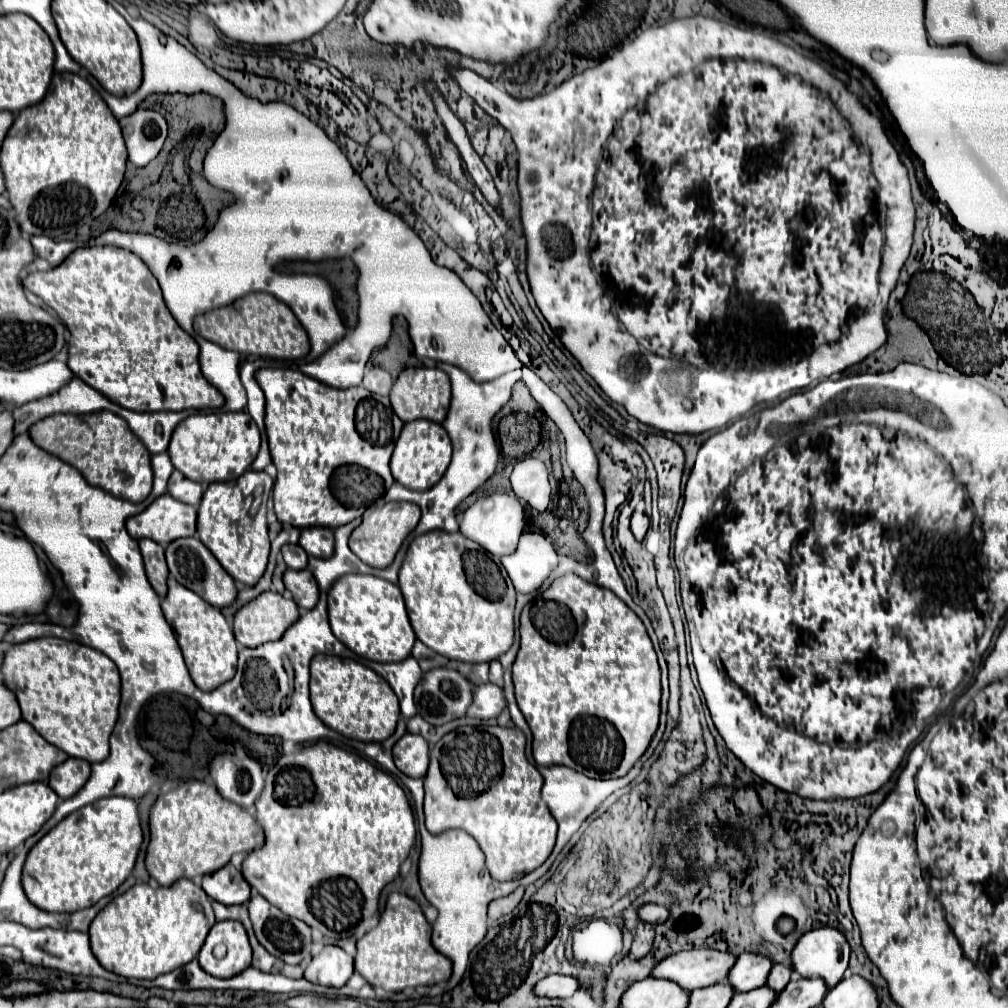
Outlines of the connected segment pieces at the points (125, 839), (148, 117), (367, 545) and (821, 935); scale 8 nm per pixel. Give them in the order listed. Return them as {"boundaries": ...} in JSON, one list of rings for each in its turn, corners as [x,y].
{"boundaries":[[[[110,796],[96,800],[52,828],[24,862],[24,892],[46,912],[76,912],[112,894],[136,864],[144,832],[138,804],[132,798]]],[[[136,110],[120,120],[122,134],[128,146],[128,156],[134,166],[152,162],[168,136],[168,124],[162,114],[154,110]]],[[[386,502],[384,506],[372,508],[362,524],[350,536],[350,550],[368,566],[388,568],[394,562],[396,552],[400,550],[404,538],[416,528],[420,520],[420,508],[412,502]]],[[[832,926],[806,932],[792,952],[794,970],[804,978],[822,976],[828,988],[834,988],[842,980],[848,960],[850,944],[844,932]]]]}

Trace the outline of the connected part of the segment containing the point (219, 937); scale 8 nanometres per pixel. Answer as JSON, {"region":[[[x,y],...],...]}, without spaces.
{"region":[[[216,922],[198,954],[200,966],[216,978],[232,978],[252,962],[252,948],[242,924]]]}

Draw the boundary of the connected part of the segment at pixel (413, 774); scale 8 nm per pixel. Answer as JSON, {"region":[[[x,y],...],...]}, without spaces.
{"region":[[[404,734],[394,746],[394,762],[410,778],[424,778],[428,770],[428,742],[416,734]]]}

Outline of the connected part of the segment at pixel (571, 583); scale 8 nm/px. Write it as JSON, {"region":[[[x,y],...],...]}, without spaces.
{"region":[[[566,574],[562,578],[556,578],[548,590],[540,592],[532,602],[528,602],[524,606],[522,616],[520,616],[520,652],[518,652],[516,662],[512,666],[512,678],[514,678],[518,706],[520,706],[522,714],[526,716],[526,722],[528,722],[532,736],[534,736],[532,754],[540,766],[562,764],[562,766],[574,768],[582,774],[588,774],[590,778],[622,778],[644,756],[644,752],[648,750],[648,746],[658,730],[660,696],[662,696],[660,666],[658,666],[658,658],[656,658],[654,646],[650,642],[650,636],[646,632],[646,626],[614,592],[600,588],[600,586],[594,586],[592,582],[586,582],[576,574]]]}

